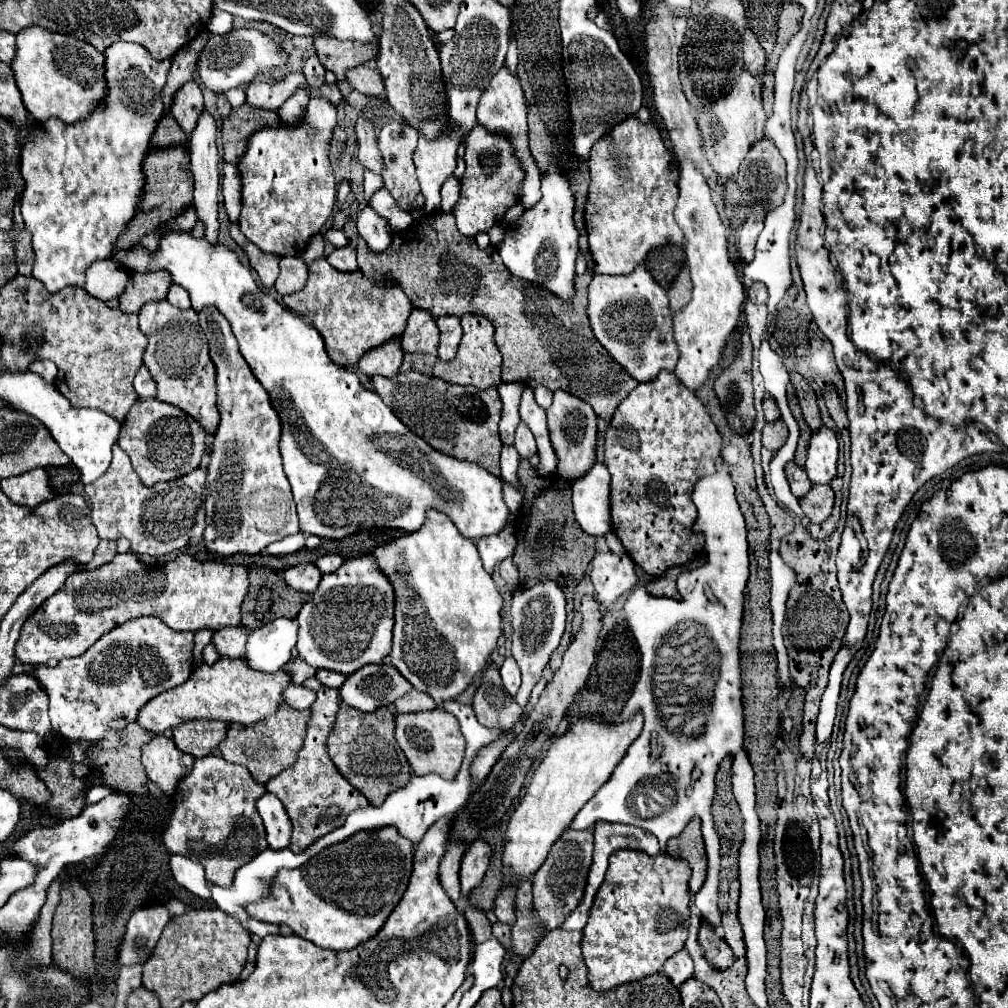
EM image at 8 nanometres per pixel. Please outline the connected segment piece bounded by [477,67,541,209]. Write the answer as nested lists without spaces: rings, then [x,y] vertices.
[[[503,67],[489,83],[489,87],[483,91],[481,99],[479,99],[479,105],[477,105],[477,123],[483,125],[487,131],[491,133],[507,133],[511,145],[513,145],[513,151],[515,151],[515,157],[517,161],[521,161],[521,169],[525,171],[525,179],[523,179],[523,185],[521,185],[521,195],[525,199],[521,199],[523,207],[529,209],[533,207],[539,199],[541,199],[541,191],[539,191],[539,185],[541,185],[541,171],[529,151],[529,143],[527,143],[527,105],[525,105],[525,95],[523,95],[523,89],[521,89],[521,83],[517,79],[517,75],[511,75],[507,71],[507,67]]]

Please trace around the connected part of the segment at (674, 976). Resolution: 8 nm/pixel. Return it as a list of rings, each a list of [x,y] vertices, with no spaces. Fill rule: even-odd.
[[[685,949],[677,951],[677,955],[673,955],[673,959],[669,959],[665,963],[665,975],[679,987],[681,983],[685,983],[687,979],[693,977],[693,961],[689,959],[689,953]]]

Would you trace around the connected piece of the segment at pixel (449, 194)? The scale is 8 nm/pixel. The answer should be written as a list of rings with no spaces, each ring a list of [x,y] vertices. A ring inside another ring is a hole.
[[[449,177],[443,187],[441,187],[441,197],[443,197],[443,211],[451,211],[453,205],[459,199],[459,181],[455,177]]]

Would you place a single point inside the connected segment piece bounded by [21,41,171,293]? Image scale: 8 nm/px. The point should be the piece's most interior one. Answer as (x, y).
(84, 181)

